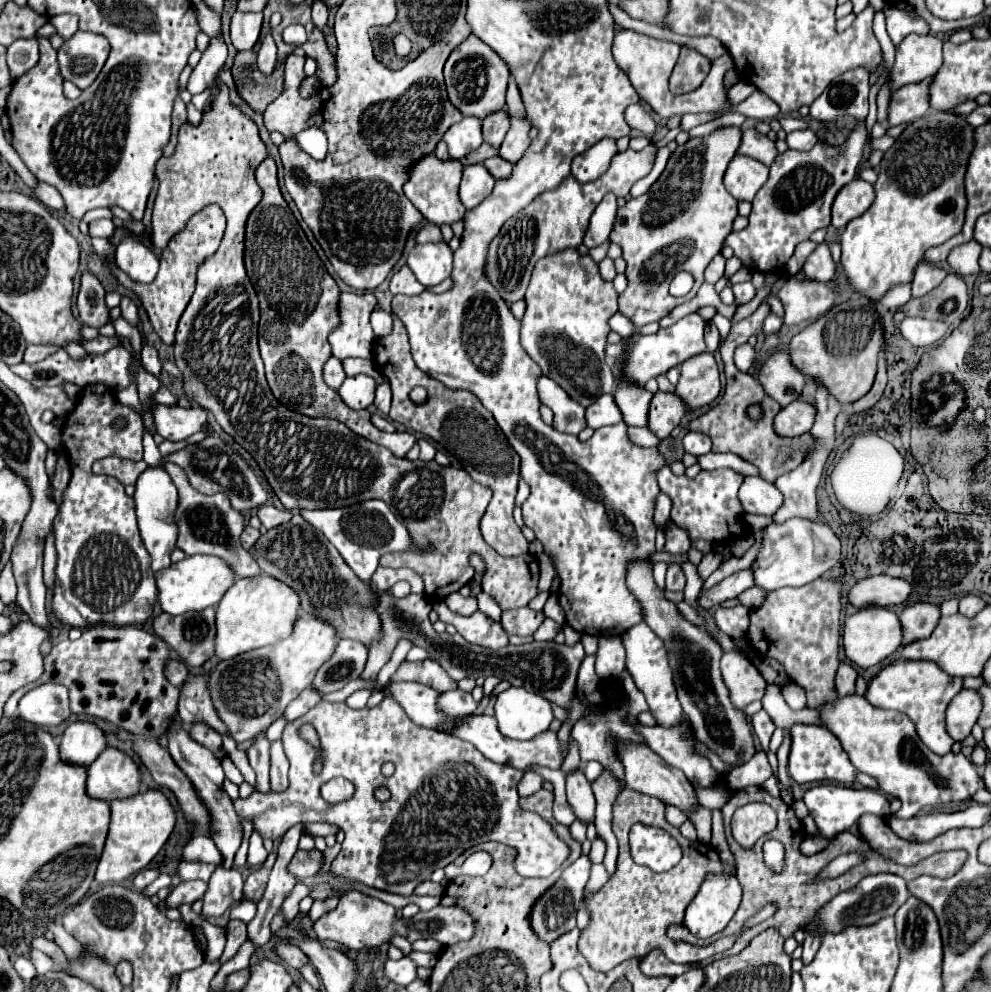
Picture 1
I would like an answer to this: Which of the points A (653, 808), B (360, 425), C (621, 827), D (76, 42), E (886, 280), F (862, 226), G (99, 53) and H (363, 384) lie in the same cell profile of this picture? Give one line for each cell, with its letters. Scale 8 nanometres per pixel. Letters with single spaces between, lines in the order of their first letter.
A C
B
D G
E F
H

